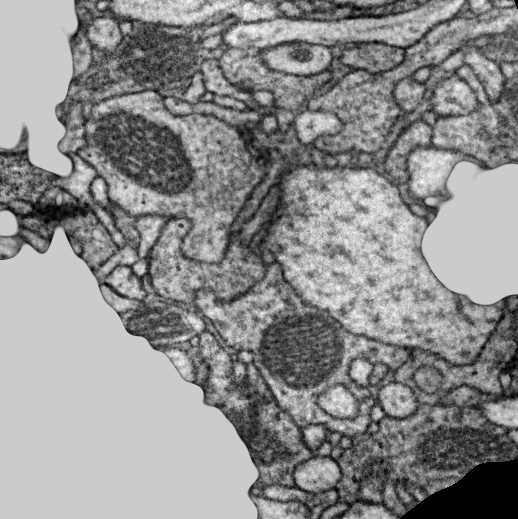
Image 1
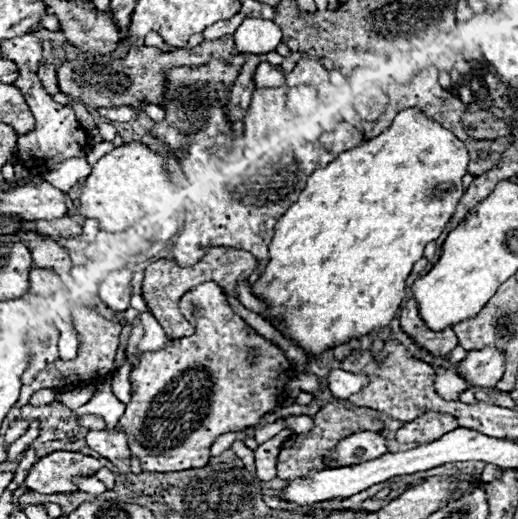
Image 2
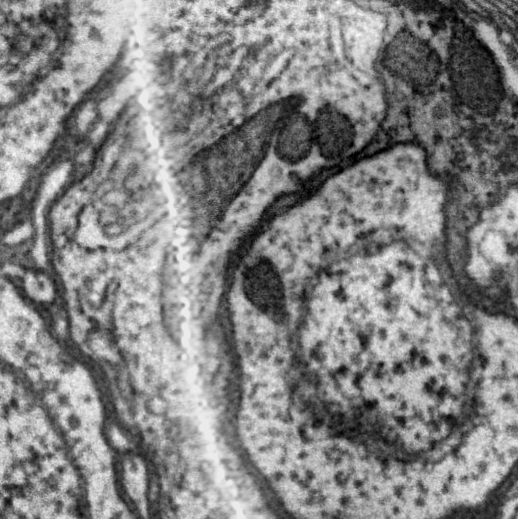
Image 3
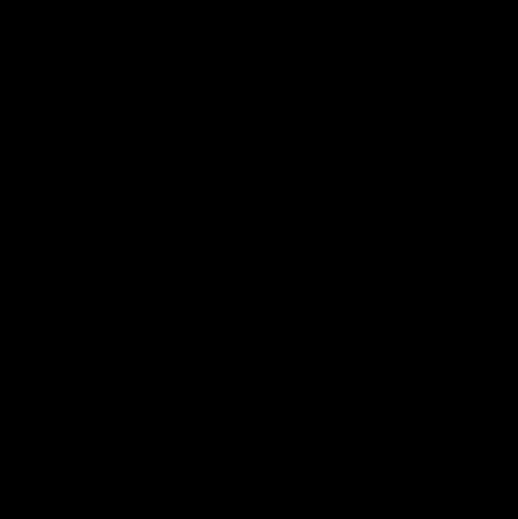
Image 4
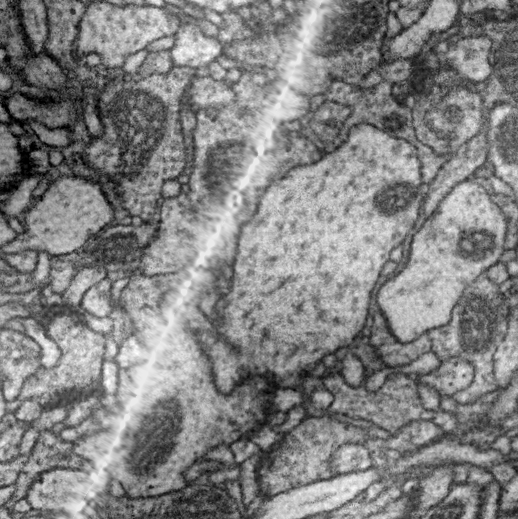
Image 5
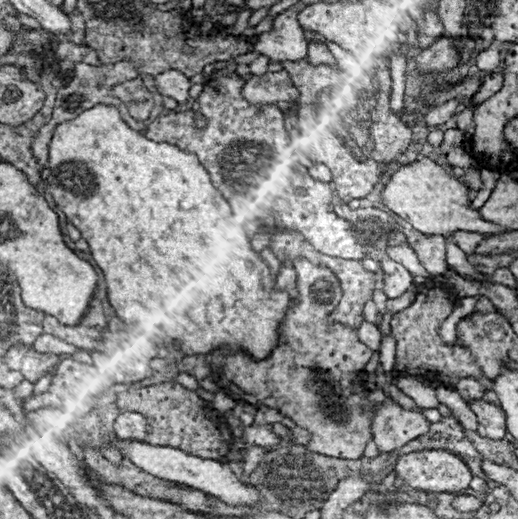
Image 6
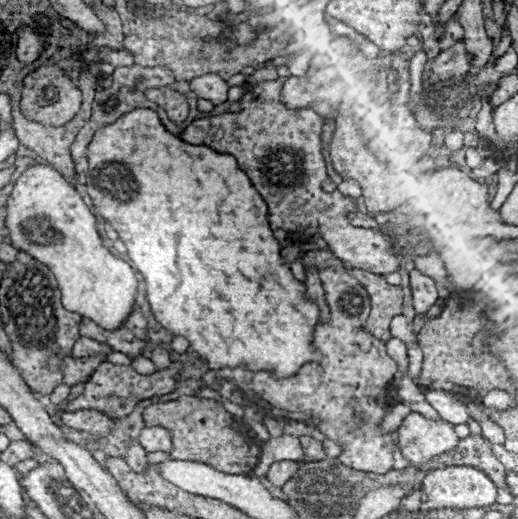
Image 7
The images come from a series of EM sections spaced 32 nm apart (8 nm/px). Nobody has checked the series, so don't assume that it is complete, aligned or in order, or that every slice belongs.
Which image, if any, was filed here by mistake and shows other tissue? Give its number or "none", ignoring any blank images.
3

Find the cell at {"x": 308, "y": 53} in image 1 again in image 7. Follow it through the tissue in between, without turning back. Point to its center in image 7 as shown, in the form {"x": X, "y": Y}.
{"x": 154, "y": 440}

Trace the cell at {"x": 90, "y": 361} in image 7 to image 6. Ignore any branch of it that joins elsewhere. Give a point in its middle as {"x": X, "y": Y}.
{"x": 34, "y": 367}

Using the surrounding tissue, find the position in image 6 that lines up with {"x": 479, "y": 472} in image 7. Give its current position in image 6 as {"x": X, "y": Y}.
{"x": 451, "y": 458}

